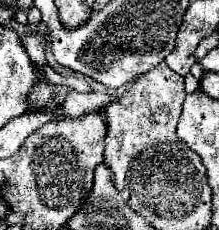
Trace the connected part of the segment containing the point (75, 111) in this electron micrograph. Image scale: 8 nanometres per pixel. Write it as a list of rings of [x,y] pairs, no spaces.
[[[72,91],[72,95],[68,95],[68,103],[64,103],[64,113],[68,113],[70,117],[80,117],[92,111],[102,111],[102,107],[112,99],[114,99],[112,95],[104,95],[104,93],[84,95]]]

